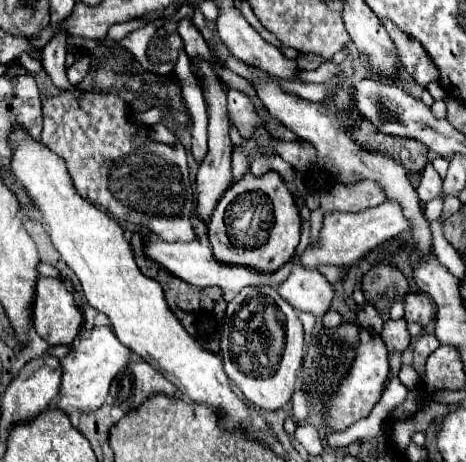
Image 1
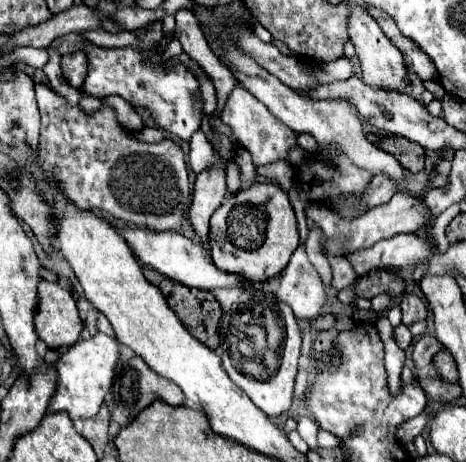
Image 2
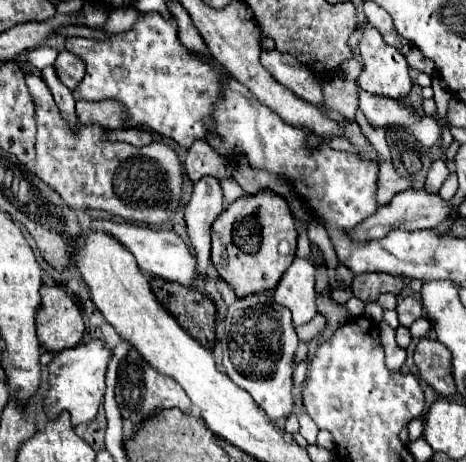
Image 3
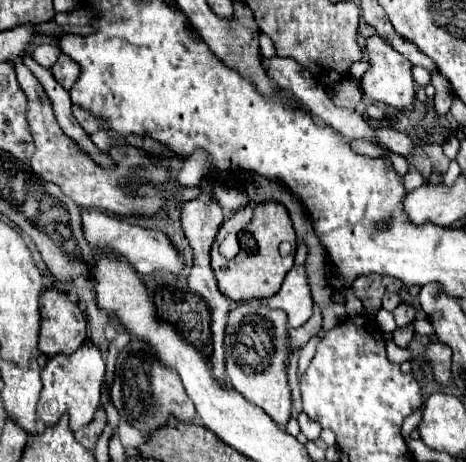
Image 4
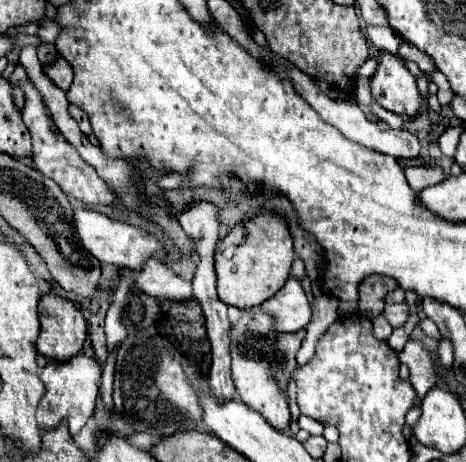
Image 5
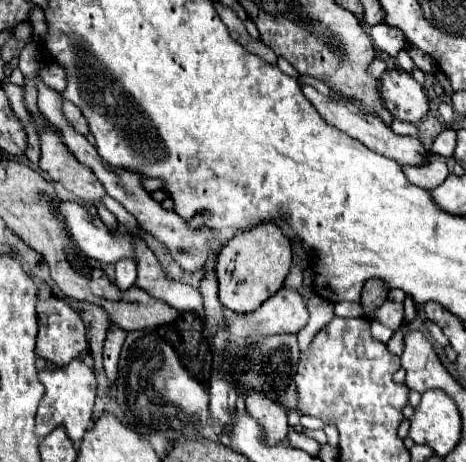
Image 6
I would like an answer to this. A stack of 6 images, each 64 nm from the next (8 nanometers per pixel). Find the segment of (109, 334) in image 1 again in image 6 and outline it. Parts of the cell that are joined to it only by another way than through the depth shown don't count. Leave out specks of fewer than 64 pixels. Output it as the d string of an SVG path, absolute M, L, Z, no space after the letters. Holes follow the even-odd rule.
M76 358L76 360L72 360L64 368L60 368L60 366L46 366L40 372L40 382L44 384L46 392L44 392L44 396L40 400L40 406L38 406L34 434L38 438L44 438L56 426L64 426L66 434L68 434L68 438L72 442L82 440L82 436L88 430L88 424L92 420L92 406L94 406L94 398L96 398L94 370L88 368L80 358Z

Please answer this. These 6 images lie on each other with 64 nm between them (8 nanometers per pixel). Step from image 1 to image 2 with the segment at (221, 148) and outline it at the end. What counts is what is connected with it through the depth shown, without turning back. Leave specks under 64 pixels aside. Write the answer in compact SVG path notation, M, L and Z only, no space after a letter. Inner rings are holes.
M222 164L218 168L204 170L196 176L194 184L194 198L188 210L188 220L192 230L200 236L202 242L208 240L208 222L216 208L222 206L226 196L226 174Z

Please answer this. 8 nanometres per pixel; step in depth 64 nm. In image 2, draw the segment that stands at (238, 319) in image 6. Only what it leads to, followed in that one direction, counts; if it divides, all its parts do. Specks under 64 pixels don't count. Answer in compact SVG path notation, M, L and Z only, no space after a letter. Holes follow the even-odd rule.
M305 245L298 246L290 258L290 264L284 268L276 298L286 302L298 320L314 320L324 308L324 284L308 260Z

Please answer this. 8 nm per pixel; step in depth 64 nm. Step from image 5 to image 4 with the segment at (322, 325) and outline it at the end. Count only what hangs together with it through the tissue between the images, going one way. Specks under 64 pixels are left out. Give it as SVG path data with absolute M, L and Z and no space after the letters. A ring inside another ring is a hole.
M316 334L316 336L312 336L312 338L300 348L300 358L298 358L298 372L300 372L300 374L306 372L306 368L308 368L310 360L312 360L312 356L314 356L314 352L316 352L318 342L320 342L320 336Z

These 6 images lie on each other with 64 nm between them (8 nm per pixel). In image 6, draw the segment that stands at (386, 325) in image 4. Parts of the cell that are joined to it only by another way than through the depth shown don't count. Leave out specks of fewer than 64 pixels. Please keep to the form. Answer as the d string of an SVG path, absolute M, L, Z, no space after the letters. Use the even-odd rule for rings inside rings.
M372 320L372 336L378 340L378 342L382 342L382 344L386 344L390 338L392 338L392 330L390 328L386 328L386 326L382 326L380 322L376 322L376 320Z

